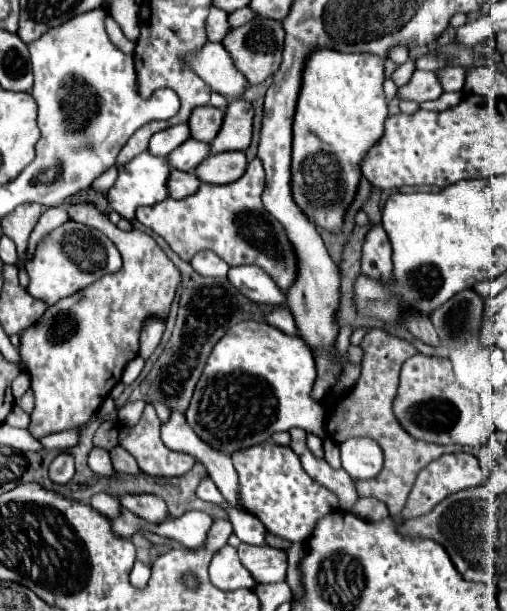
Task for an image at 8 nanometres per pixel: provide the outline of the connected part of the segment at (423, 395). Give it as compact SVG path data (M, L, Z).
M415 354L403 364L401 382L393 400L393 414L407 434L433 444L483 446L491 436L491 428L481 416L479 396L463 390L457 384L447 358Z

